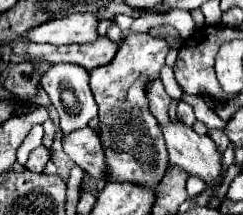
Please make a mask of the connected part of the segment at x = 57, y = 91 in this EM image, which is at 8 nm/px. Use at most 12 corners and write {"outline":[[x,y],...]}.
{"outline":[[54,63],[40,87],[62,133],[88,125],[98,107],[88,71]]}

